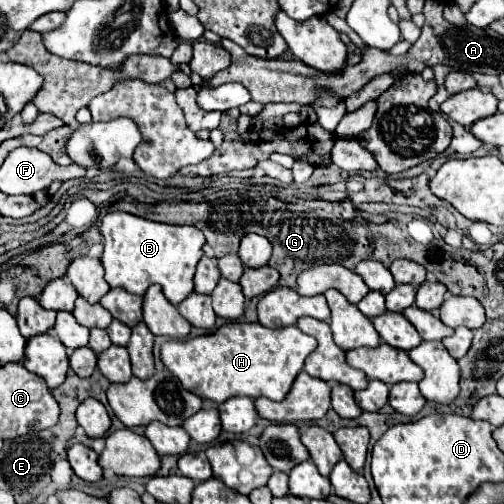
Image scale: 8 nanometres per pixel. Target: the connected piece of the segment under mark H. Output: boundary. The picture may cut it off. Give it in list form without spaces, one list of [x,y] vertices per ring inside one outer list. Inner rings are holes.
[[[227,323],[219,327],[215,333],[201,335],[185,341],[167,341],[161,347],[163,365],[181,381],[181,385],[195,393],[201,399],[209,399],[213,403],[223,403],[231,397],[245,395],[251,399],[267,397],[271,401],[281,401],[289,393],[295,377],[305,365],[305,359],[315,351],[317,341],[311,335],[299,331],[299,327],[283,327],[283,329],[267,329],[261,323]]]

